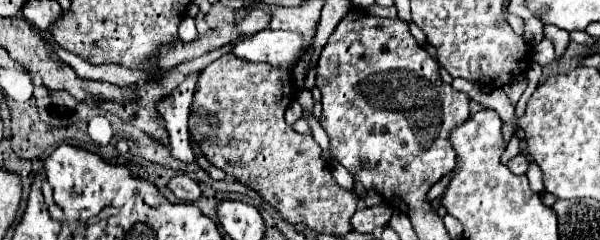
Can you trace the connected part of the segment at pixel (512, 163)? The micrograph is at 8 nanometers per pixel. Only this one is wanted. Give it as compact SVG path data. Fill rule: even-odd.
M516 155L514 159L510 159L508 161L508 167L518 175L524 175L526 171L528 171L528 167L530 167L530 159L528 159L528 155Z

